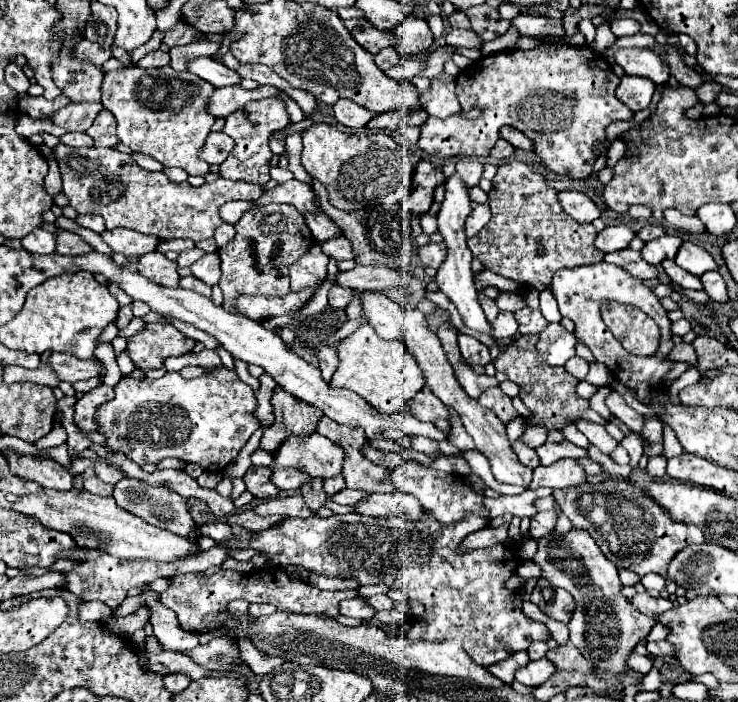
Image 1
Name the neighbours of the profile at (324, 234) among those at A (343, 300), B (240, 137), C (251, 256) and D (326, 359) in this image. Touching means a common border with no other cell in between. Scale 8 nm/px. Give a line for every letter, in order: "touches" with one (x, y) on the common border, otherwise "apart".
A: apart
B: apart
C: touches (309, 229)
D: apart

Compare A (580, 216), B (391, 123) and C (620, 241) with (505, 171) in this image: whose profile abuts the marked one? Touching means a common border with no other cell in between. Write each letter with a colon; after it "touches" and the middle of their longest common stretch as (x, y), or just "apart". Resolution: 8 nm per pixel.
A: touches (569, 214)
B: apart
C: touches (597, 246)

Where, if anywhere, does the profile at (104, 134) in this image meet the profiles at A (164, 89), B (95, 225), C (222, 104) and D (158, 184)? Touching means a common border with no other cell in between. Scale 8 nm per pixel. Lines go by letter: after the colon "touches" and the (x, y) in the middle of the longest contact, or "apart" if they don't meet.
A: touches (115, 122)
B: apart
C: apart
D: touches (104, 147)

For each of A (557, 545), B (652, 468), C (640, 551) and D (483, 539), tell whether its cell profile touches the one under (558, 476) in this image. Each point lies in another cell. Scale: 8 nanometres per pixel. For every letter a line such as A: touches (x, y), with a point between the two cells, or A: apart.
A: apart
B: apart
C: touches (570, 486)
D: apart

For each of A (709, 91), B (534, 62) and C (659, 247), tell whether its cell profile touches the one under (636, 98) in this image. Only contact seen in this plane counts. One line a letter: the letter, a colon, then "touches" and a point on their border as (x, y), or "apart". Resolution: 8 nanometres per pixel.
A: apart
B: touches (620, 99)
C: apart

